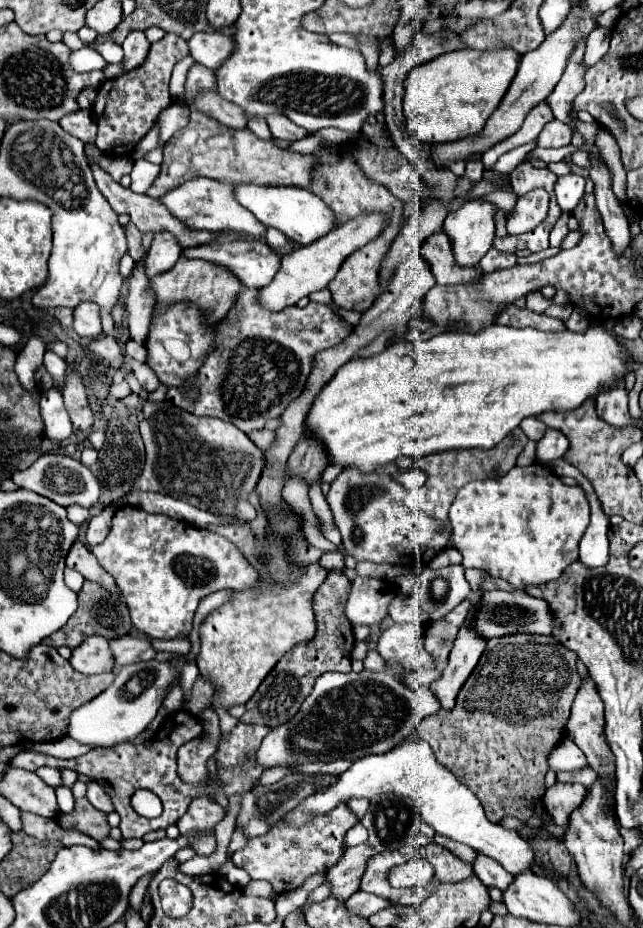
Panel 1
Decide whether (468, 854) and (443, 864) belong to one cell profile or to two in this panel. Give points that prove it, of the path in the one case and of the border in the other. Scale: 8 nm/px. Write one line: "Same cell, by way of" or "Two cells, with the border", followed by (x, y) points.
Two cells, with the border (433, 841), (440, 846), (445, 846), (458, 858), (472, 865)

